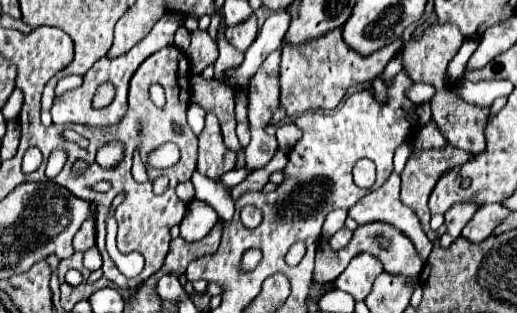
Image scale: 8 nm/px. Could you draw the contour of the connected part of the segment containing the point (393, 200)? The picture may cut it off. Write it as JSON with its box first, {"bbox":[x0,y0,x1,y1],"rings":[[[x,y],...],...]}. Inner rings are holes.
{"bbox":[348,173,432,261],"rings":[[[392,173],[380,189],[372,189],[368,195],[364,195],[348,213],[358,225],[380,221],[400,229],[412,239],[420,259],[426,261],[432,249],[432,241],[420,227],[416,213],[400,201],[398,193],[400,193],[400,175]]]}

